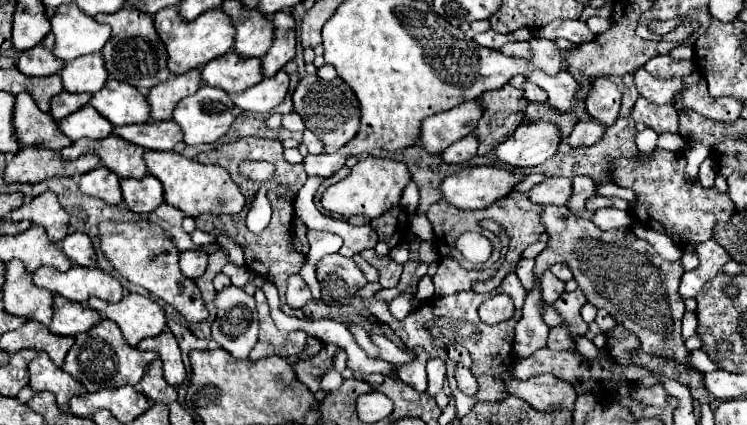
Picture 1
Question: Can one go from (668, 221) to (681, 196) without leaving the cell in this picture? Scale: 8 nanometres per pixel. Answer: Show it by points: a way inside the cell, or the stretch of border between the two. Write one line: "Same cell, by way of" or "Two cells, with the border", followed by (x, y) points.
Same cell, by way of (672, 208)

